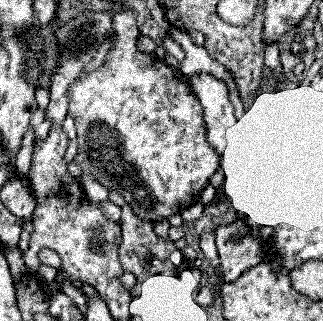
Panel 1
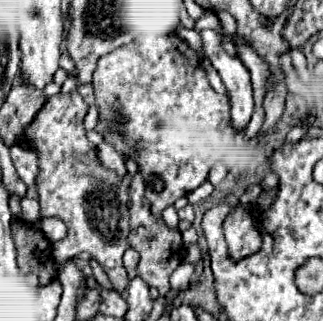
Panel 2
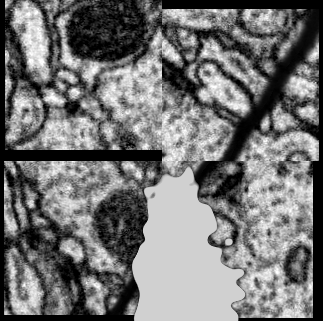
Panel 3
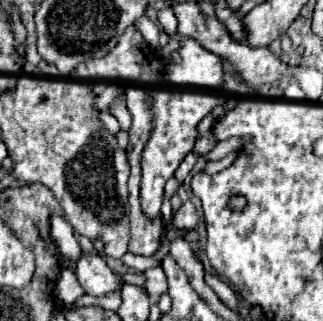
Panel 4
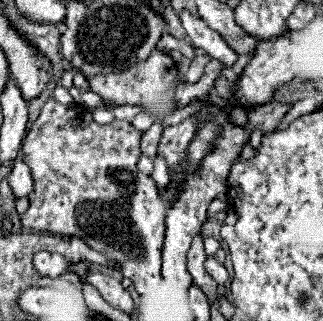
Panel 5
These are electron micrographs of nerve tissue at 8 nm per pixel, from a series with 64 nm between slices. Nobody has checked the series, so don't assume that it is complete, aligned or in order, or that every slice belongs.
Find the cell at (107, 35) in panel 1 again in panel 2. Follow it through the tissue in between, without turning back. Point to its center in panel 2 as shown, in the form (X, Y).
(104, 19)

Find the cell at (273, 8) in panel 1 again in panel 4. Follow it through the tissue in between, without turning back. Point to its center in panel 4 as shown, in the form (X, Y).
(270, 20)

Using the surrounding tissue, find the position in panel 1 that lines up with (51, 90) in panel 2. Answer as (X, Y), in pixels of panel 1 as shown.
(32, 123)

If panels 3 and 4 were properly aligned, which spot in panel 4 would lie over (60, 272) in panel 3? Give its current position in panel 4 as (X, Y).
(36, 235)

